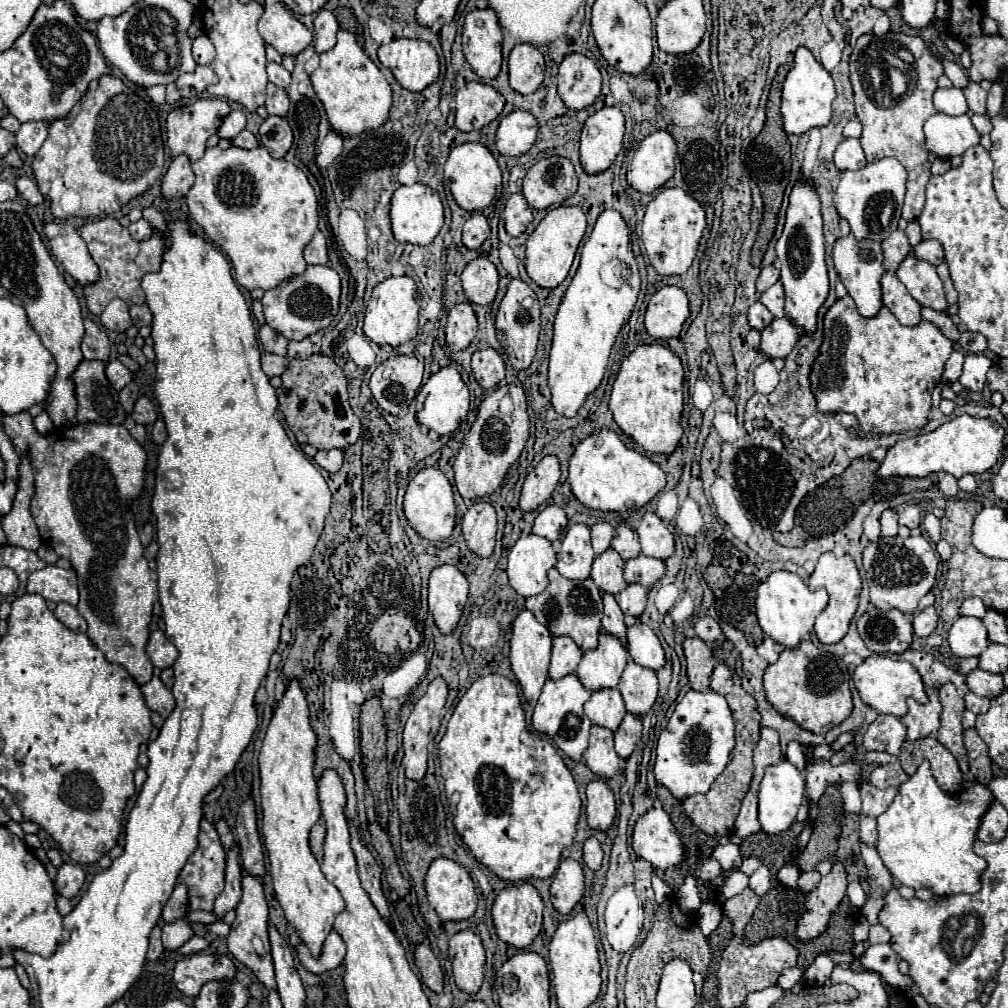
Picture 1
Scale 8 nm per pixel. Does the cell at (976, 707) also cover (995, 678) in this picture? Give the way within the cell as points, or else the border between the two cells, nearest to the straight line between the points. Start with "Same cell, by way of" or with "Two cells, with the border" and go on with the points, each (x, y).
Two cells, with the border (966, 691), (972, 691), (973, 693), (975, 693), (975, 695), (979, 695), (979, 697), (987, 697), (987, 699), (990, 700)

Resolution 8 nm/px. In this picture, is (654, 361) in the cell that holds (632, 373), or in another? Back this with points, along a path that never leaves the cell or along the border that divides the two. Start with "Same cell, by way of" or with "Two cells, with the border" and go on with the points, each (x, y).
Same cell, by way of (643, 364)

